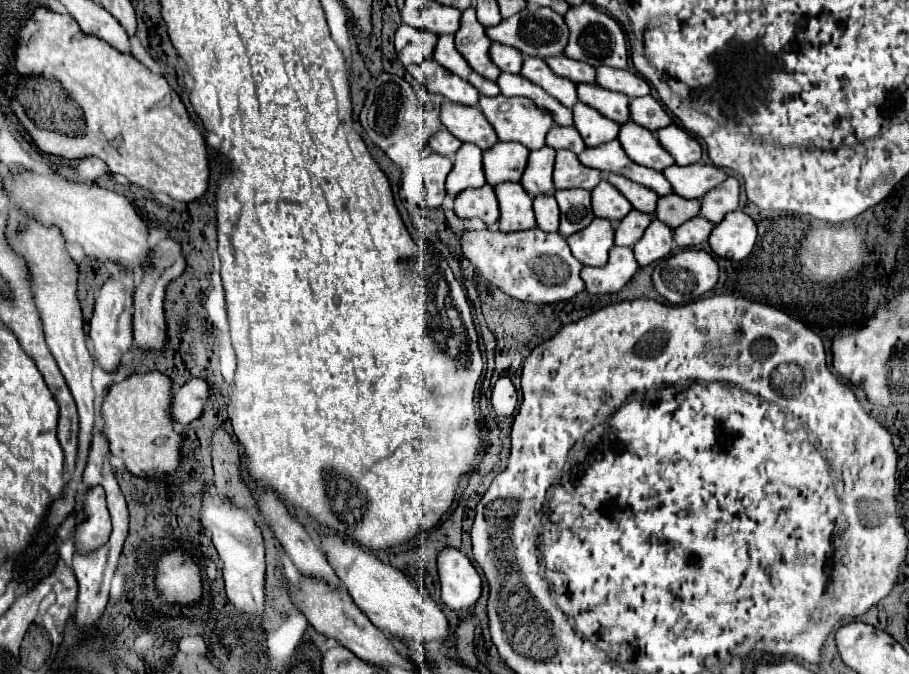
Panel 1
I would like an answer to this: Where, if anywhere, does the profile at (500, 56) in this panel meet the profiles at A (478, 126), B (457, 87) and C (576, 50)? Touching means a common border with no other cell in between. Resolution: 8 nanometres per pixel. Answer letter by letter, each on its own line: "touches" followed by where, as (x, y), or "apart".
A: apart
B: apart
C: apart

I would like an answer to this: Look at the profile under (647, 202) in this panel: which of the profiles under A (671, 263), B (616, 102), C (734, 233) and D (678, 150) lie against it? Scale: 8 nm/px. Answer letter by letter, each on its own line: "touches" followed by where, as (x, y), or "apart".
A: apart
B: apart
C: apart
D: apart

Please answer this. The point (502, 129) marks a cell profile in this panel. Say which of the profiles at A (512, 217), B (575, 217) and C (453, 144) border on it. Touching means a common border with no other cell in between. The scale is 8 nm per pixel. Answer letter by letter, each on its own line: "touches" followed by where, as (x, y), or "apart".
A: apart
B: apart
C: apart

